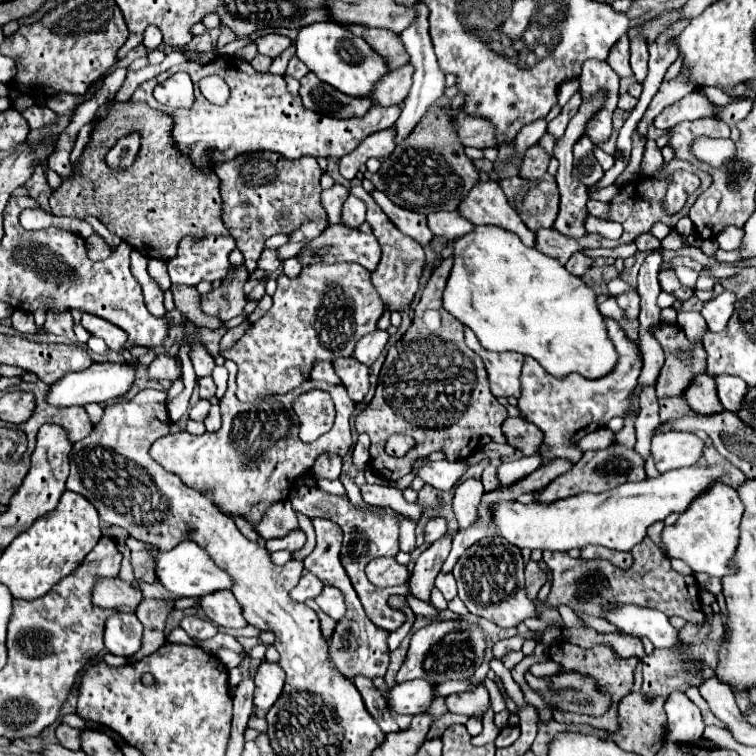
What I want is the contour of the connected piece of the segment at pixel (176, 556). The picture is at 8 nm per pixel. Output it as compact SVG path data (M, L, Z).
M128 538L126 540L128 548L130 550L146 550L152 558L154 558L154 564L156 564L156 576L160 580L160 584L170 590L176 598L184 598L184 596L206 596L206 594L212 594L212 592L220 592L220 590L232 590L234 582L232 578L214 564L214 560L200 548L196 546L196 542L180 542L174 550L170 552L160 552L160 550L148 550L146 544L134 540L134 538Z

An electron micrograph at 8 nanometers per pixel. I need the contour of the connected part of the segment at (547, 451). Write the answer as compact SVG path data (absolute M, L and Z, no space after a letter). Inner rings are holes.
M606 318L608 334L618 350L618 364L616 368L600 378L600 380L588 380L578 374L570 374L564 380L558 380L550 376L534 358L524 360L522 368L522 396L518 400L520 412L526 414L526 420L536 424L544 432L542 446L538 448L538 454L542 456L542 466L550 462L550 458L566 458L568 462L576 464L582 458L582 450L578 450L578 440L608 424L614 416L626 418L626 414L636 414L632 404L632 394L638 384L638 374L642 370L640 356L636 352L636 346L626 338L618 322Z

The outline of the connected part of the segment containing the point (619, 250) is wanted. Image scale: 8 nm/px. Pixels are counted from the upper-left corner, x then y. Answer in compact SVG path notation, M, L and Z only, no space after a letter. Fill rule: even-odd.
M634 242L630 244L620 245L614 249L605 249L605 248L597 248L597 249L588 249L584 254L588 254L588 256L592 256L592 258L597 257L610 257L610 258L622 258L625 259L627 257L633 256L637 251L636 245Z

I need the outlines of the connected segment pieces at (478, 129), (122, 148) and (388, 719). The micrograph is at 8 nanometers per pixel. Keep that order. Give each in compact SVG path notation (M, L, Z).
M460 114L456 118L456 126L458 126L456 132L464 142L464 146L472 146L480 150L498 146L498 142L494 142L494 126L490 126L490 122L486 122L484 118L472 118Z
M128 134L128 136L120 138L120 140L116 142L116 146L108 152L106 162L108 162L108 166L114 168L114 170L128 168L128 166L134 162L138 150L140 150L140 136L138 136L138 134Z
M358 676L358 678L354 678L354 684L356 684L358 692L362 694L364 704L366 704L366 708L368 708L370 716L378 722L378 726L380 726L386 734L388 734L388 732L398 732L400 728L398 728L396 720L394 720L392 714L390 714L386 696L372 684L372 680Z

